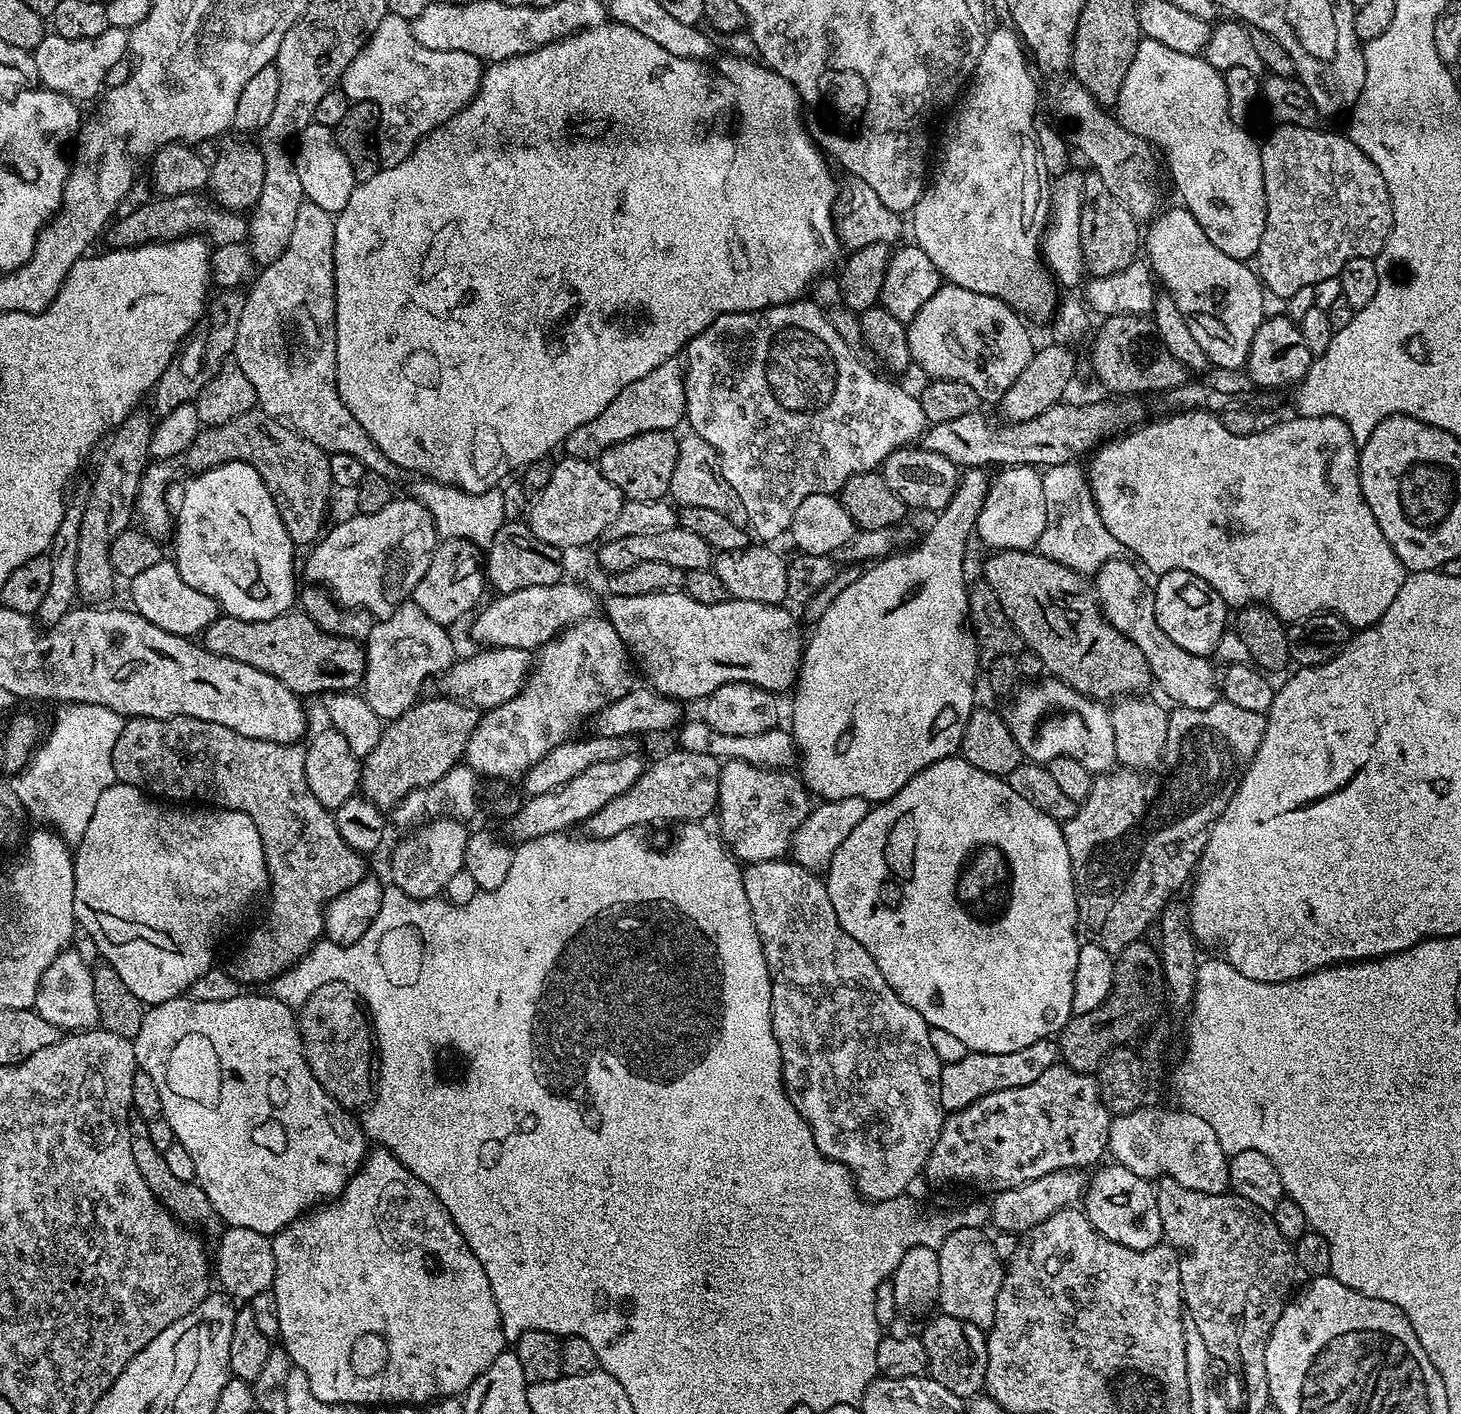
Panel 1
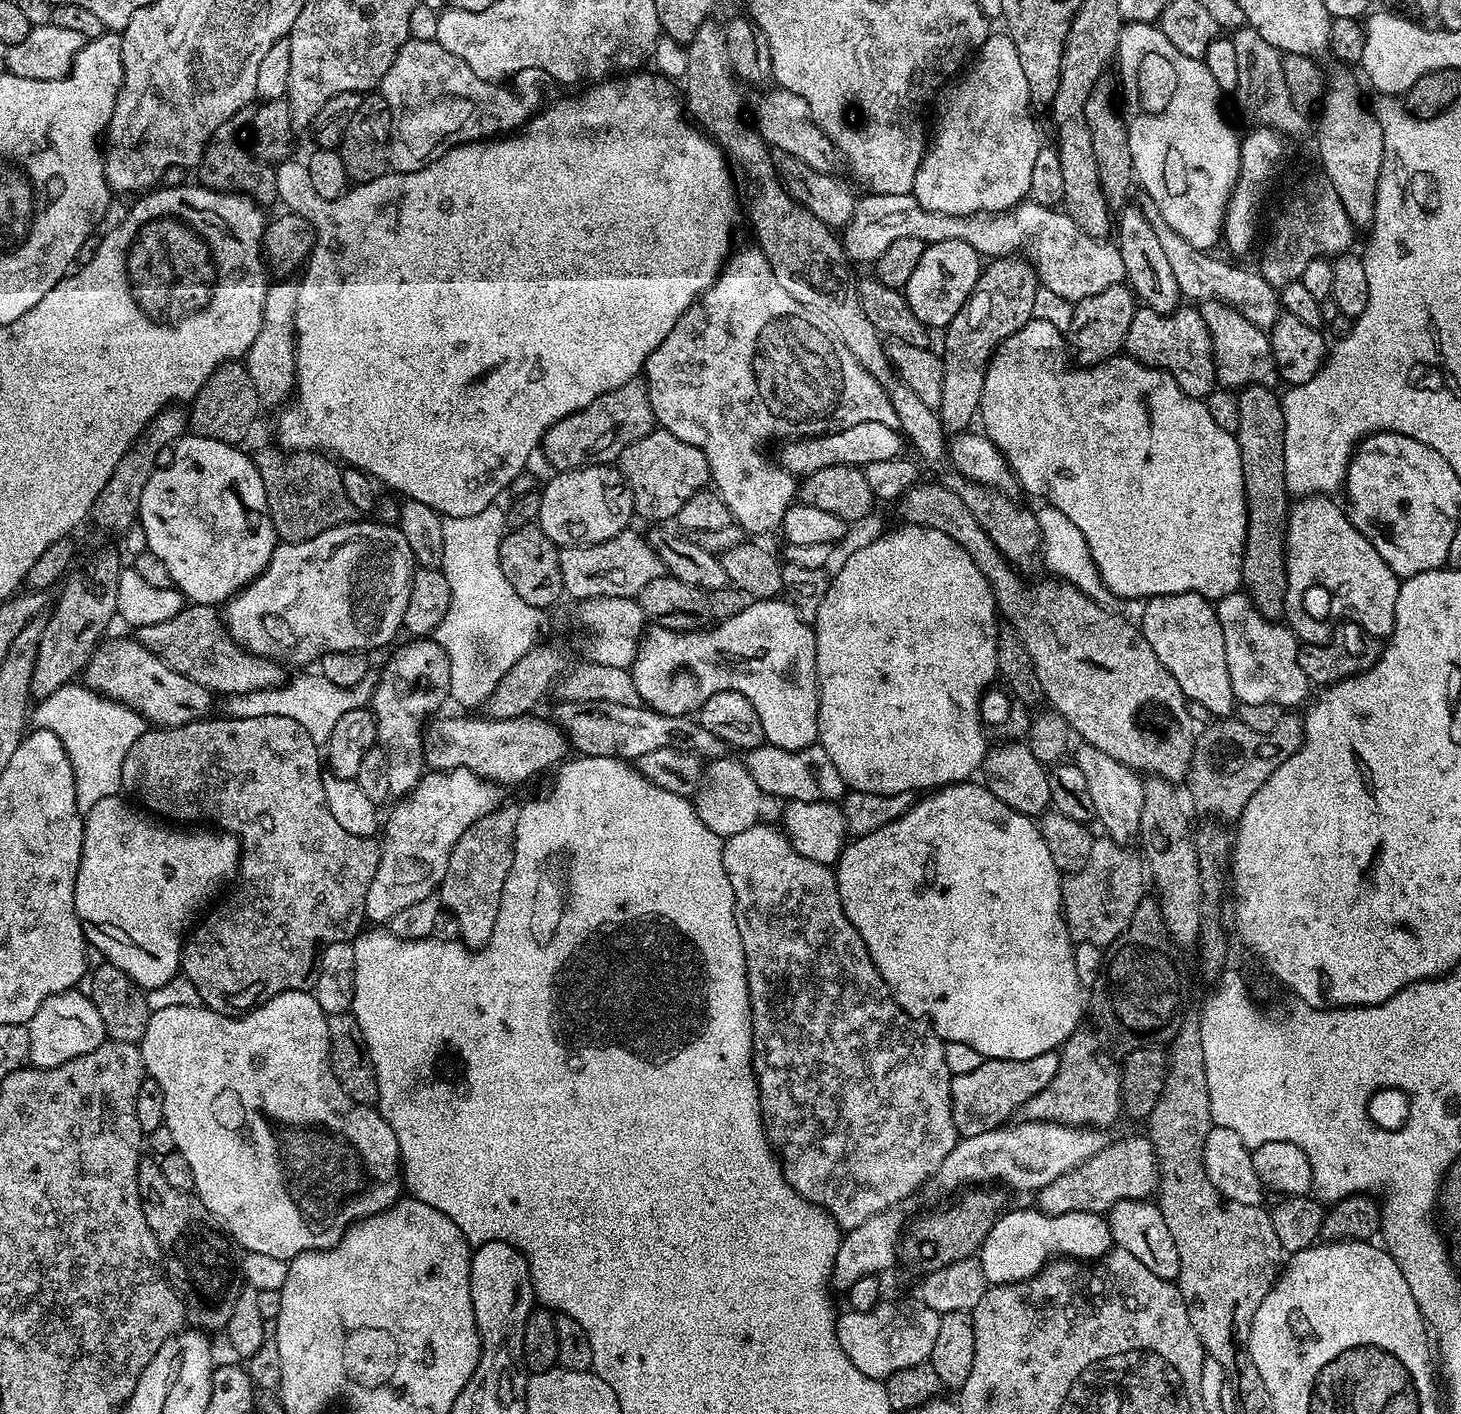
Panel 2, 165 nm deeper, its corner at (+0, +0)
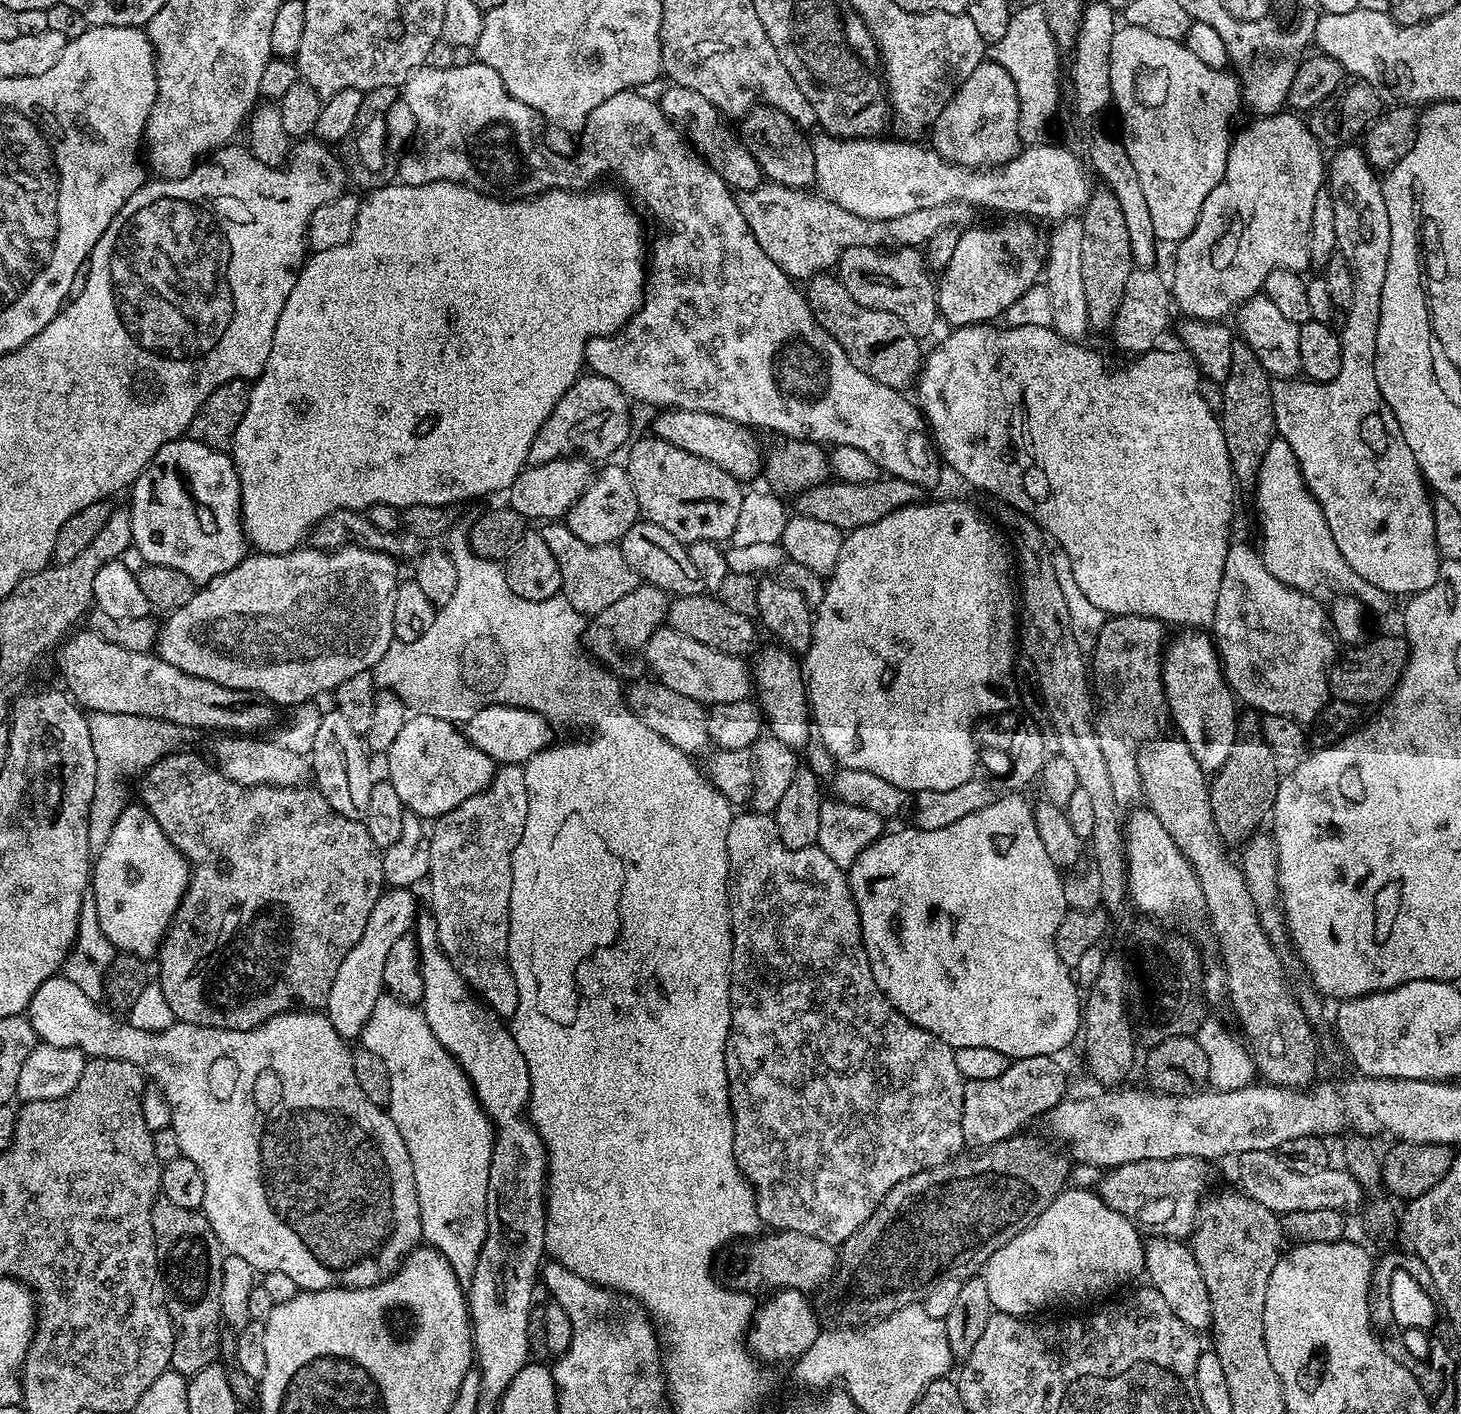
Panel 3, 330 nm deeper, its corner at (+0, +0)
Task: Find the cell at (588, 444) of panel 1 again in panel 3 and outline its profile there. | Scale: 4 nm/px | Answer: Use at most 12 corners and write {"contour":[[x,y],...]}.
{"contour":[[577,376],[530,446],[528,464],[604,462],[633,435],[629,397]]}

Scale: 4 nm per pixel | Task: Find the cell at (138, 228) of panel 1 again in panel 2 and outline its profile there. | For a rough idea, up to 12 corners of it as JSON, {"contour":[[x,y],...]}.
{"contour":[[256,108],[222,122],[198,165],[199,183],[276,204],[276,169],[240,141]]}

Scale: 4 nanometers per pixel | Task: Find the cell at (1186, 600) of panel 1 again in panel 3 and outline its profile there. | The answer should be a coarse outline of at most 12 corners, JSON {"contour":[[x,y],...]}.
{"contour":[[1204,630],[1164,650],[1171,723],[1206,774],[1236,741],[1238,701]]}

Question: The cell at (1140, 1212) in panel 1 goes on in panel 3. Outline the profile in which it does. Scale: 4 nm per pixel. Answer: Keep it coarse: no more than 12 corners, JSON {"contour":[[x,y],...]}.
{"contour":[[1153,1235],[1147,1283],[1193,1330],[1211,1329],[1206,1278],[1184,1240]]}

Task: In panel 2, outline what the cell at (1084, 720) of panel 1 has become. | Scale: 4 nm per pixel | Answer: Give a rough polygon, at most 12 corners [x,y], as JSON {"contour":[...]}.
{"contour":[[1081,743],[1098,824],[1123,845],[1140,831],[1141,773]]}

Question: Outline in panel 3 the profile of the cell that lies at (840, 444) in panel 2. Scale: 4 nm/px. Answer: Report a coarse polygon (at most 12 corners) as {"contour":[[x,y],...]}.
{"contour":[[665,408],[650,432],[738,481],[761,475],[759,435],[718,414]]}

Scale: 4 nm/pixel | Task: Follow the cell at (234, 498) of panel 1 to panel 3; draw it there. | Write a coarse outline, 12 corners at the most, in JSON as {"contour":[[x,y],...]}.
{"contour":[[171,440],[132,485],[141,561],[207,582],[249,551],[227,451]]}

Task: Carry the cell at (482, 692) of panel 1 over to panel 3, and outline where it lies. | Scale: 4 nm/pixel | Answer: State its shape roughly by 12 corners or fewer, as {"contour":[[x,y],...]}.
{"contour":[[655,679],[627,685],[628,709],[696,758],[714,744],[709,709]]}

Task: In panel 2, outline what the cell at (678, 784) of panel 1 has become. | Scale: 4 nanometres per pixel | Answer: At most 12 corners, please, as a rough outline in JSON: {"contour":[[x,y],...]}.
{"contour":[[743,759],[707,761],[694,797],[721,838],[761,823],[766,803]]}

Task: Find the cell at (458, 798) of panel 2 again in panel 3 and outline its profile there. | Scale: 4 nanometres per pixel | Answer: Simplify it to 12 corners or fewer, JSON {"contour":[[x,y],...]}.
{"contour":[[412,888],[380,893],[342,958],[326,1015],[359,1037],[385,991],[386,958],[413,931]]}

